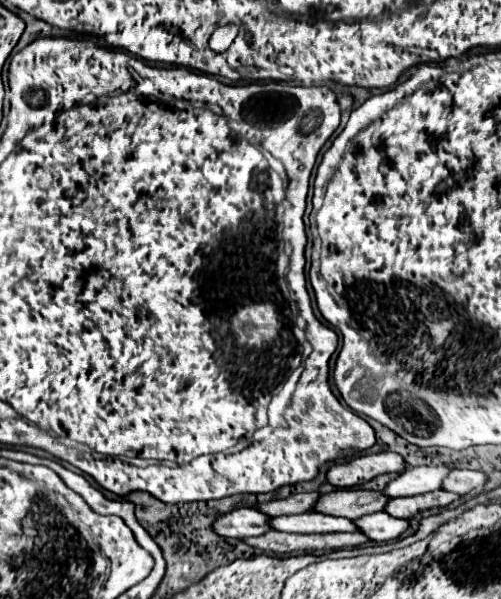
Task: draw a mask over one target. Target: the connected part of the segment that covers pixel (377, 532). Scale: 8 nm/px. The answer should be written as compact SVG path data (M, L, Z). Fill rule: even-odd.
M388 513L364 515L364 517L354 519L354 521L360 527L360 533L364 533L370 541L376 541L376 543L394 541L408 527L406 519L394 519Z

